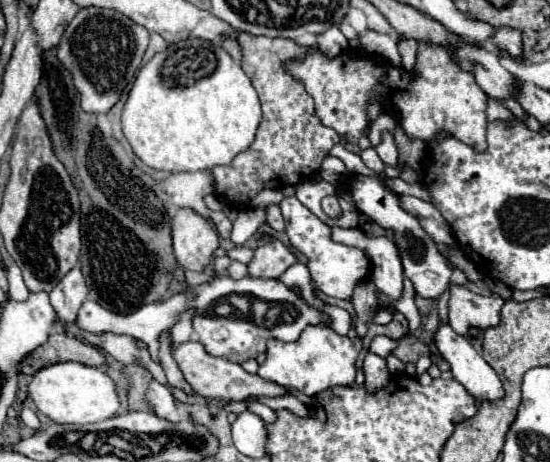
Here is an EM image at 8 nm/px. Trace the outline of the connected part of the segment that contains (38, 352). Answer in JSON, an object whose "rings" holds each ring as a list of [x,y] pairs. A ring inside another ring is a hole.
{"rings":[[[50,334],[48,342],[36,348],[30,356],[26,356],[20,364],[22,374],[34,376],[42,366],[58,364],[58,362],[80,362],[84,366],[102,366],[106,358],[102,350],[92,344],[86,344],[68,334]]]}

